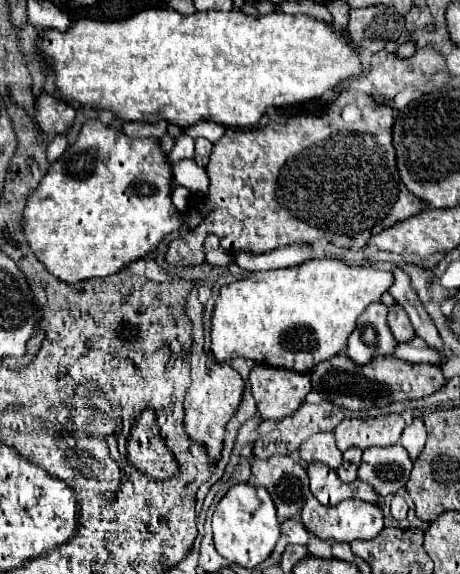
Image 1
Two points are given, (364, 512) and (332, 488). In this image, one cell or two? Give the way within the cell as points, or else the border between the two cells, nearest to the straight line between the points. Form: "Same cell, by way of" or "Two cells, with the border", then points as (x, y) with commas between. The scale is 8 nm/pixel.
Two cells, with the border (311, 496), (318, 499), (322, 505), (327, 506), (337, 505), (345, 500), (360, 500), (380, 504)

